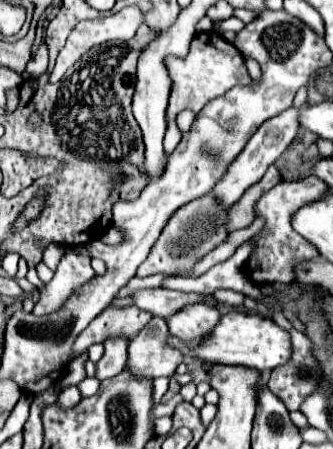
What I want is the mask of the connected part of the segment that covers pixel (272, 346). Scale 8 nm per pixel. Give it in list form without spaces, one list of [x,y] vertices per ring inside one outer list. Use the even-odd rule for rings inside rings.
[[[235,309],[221,317],[219,325],[213,329],[213,333],[207,337],[207,341],[201,347],[193,349],[187,343],[183,343],[181,339],[173,339],[173,337],[169,337],[169,343],[185,355],[217,361],[223,365],[245,365],[245,367],[253,367],[261,373],[271,373],[273,369],[287,365],[289,357],[291,357],[291,335],[289,335],[289,331],[283,331],[269,317],[249,315],[249,313],[235,311]]]

